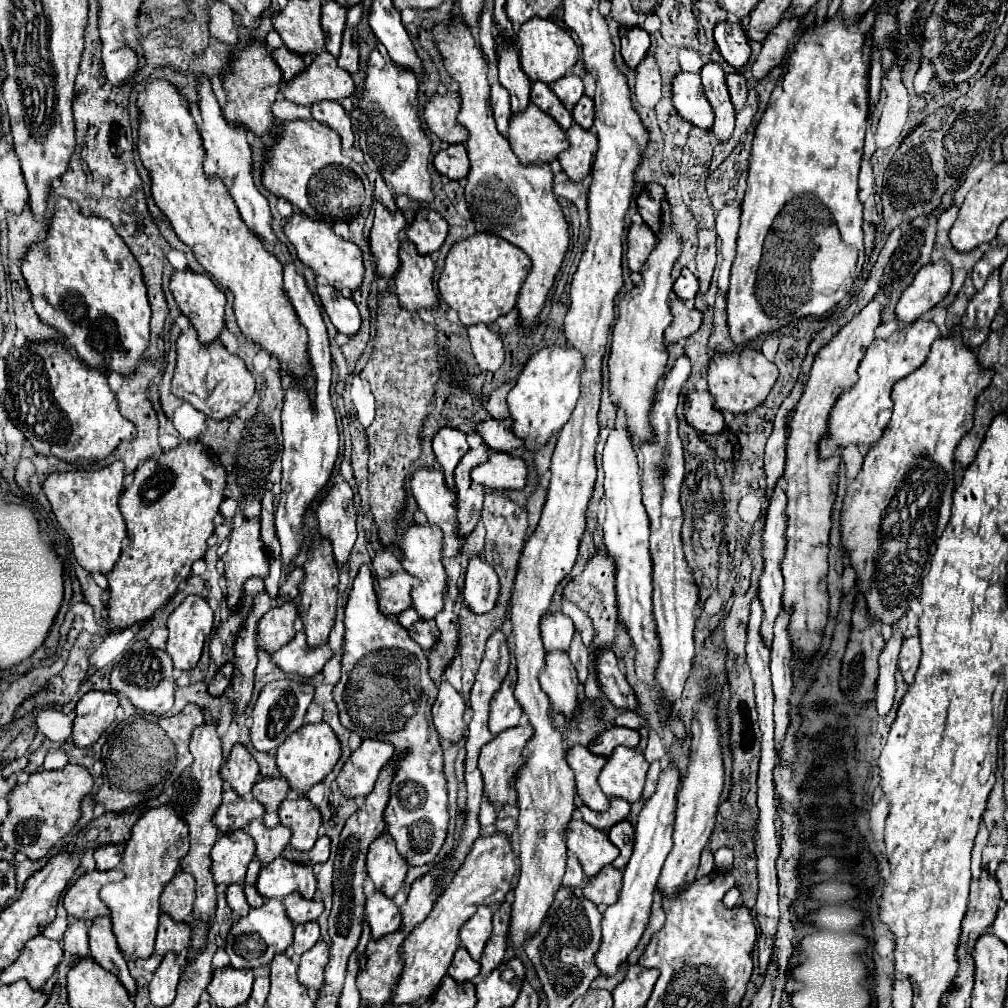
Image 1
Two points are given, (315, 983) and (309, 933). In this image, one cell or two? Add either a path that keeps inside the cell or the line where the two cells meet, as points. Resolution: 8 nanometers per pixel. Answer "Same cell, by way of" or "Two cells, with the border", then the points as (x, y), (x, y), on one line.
Two cells, with the border (298, 959), (302, 955), (304, 955), (305, 952), (308, 952), (313, 946), (315, 946), (317, 942), (320, 942), (321, 940)

